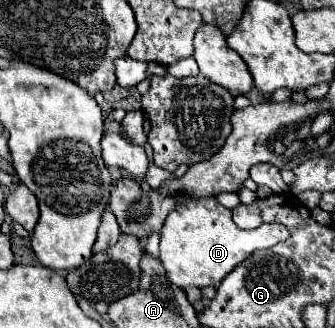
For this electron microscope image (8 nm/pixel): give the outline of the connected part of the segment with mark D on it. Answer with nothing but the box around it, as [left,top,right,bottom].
[160,196,288,288]

